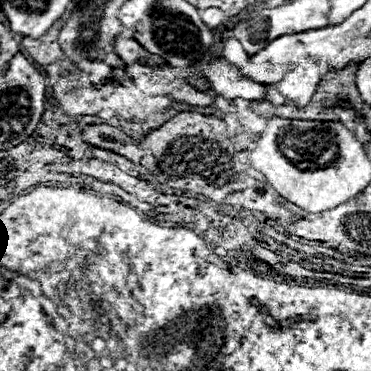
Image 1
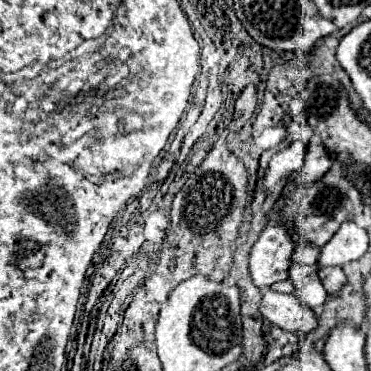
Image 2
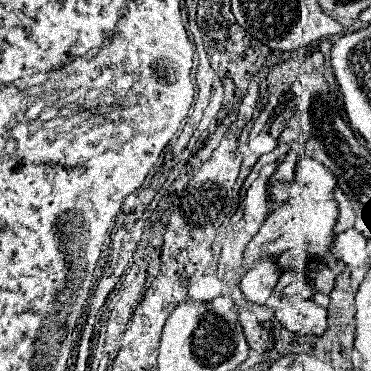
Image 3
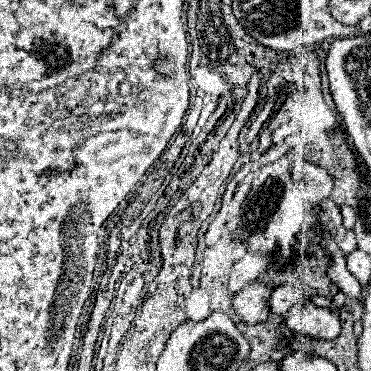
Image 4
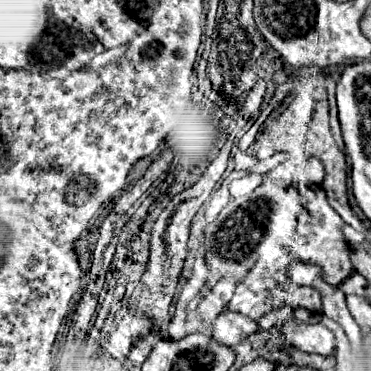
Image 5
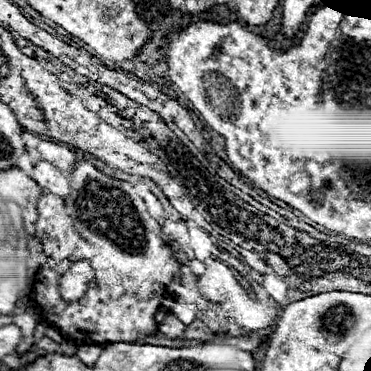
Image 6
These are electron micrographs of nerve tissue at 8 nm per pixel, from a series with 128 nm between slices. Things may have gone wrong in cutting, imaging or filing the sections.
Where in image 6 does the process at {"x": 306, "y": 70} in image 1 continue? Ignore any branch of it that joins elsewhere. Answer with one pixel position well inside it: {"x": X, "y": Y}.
{"x": 1, "y": 302}

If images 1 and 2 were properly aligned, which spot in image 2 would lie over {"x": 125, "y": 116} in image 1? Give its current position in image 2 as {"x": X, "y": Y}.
{"x": 260, "y": 131}

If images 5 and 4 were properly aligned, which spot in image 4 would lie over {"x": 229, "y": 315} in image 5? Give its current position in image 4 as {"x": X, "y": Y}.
{"x": 242, "y": 310}

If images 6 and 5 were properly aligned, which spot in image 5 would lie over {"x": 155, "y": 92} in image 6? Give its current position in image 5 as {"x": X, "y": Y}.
{"x": 100, "y": 234}

